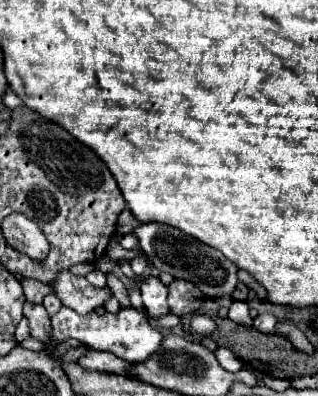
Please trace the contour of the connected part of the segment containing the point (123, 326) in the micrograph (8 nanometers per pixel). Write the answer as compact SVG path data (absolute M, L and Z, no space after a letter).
M62 308L60 312L56 312L54 316L50 316L52 322L52 344L58 344L62 340L82 340L82 344L86 344L90 350L100 350L100 352L110 352L126 362L144 362L148 360L158 348L160 348L160 340L162 334L150 326L148 318L138 310L138 308L120 308L120 312L116 314L96 314L90 312L86 316L76 314L70 308Z

